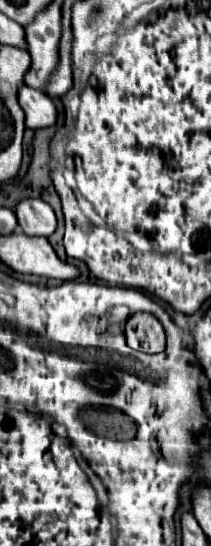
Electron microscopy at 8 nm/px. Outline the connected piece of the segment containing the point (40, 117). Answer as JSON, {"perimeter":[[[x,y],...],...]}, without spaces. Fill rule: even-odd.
{"perimeter":[[[24,85],[18,93],[18,101],[26,113],[26,127],[36,131],[36,129],[52,127],[56,123],[58,109],[56,109],[54,101],[48,95],[44,95],[42,91],[36,91],[36,89]]]}

